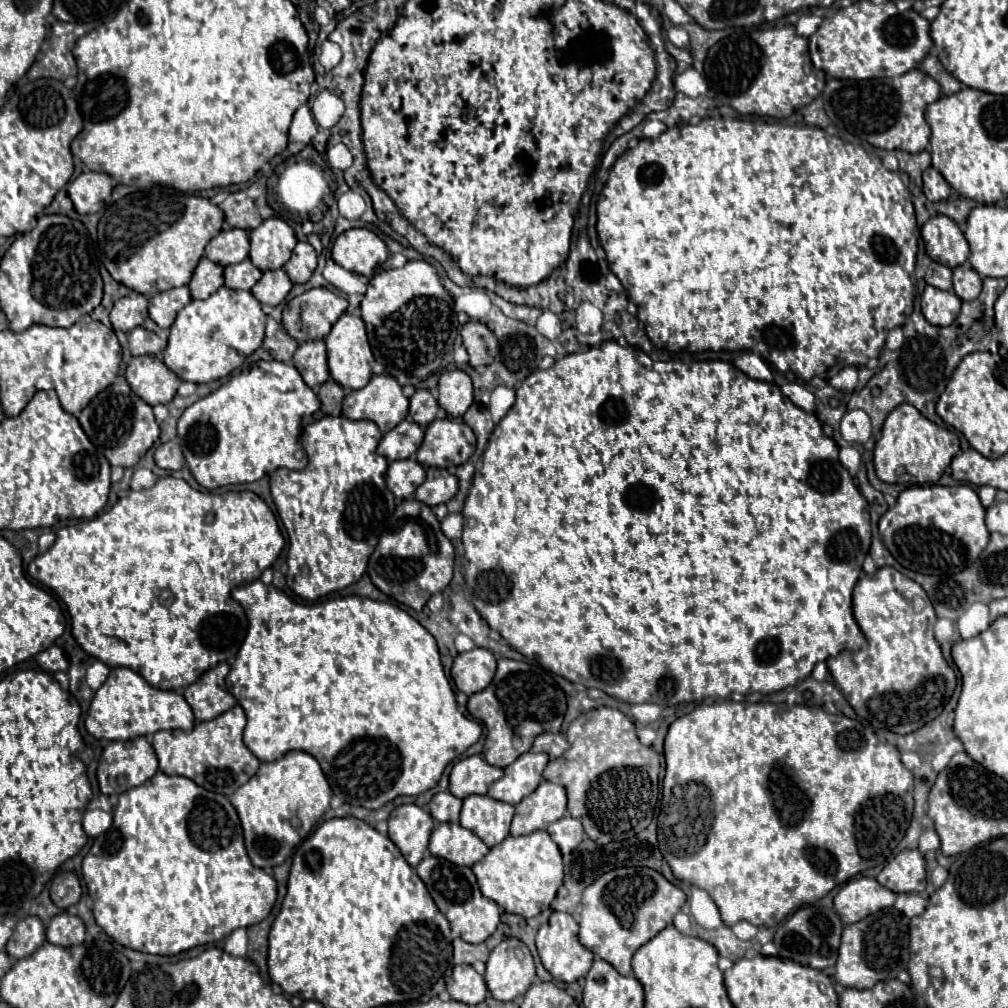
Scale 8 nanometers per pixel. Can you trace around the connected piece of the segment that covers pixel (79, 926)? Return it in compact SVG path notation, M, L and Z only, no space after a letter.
M60 913L56 917L52 917L48 929L46 929L46 937L50 943L60 945L60 947L70 947L70 945L80 945L84 941L86 929L84 923L78 915L70 915L70 913Z

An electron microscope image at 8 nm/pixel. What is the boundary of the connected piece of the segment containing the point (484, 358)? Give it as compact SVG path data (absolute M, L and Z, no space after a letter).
M470 319L462 331L462 341L464 347L470 355L470 365L472 367L480 367L480 365L490 365L490 361L494 361L494 357L499 354L498 339L494 337L494 333L480 321Z

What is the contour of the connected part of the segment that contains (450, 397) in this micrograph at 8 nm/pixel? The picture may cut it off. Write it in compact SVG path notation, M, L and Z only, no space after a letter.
M462 369L446 371L440 375L438 381L438 403L446 409L452 417L462 417L466 409L472 405L472 379Z

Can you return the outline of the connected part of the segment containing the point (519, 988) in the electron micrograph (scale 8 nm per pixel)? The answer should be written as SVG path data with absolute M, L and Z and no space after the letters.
M504 939L486 961L486 985L494 999L514 1001L526 993L536 977L530 949L520 939Z

